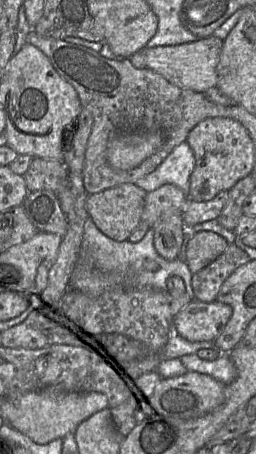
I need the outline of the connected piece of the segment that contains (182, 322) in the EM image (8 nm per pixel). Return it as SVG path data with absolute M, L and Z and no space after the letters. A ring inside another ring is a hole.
M192 300L176 315L178 333L191 342L215 341L223 332L233 313L230 305Z

